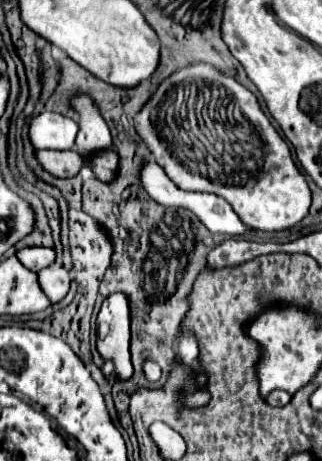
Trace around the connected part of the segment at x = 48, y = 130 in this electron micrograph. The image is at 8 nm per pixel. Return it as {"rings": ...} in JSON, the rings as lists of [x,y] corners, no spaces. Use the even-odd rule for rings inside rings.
{"rings":[[[42,111],[30,123],[30,141],[36,149],[72,149],[78,129],[74,119]]]}

